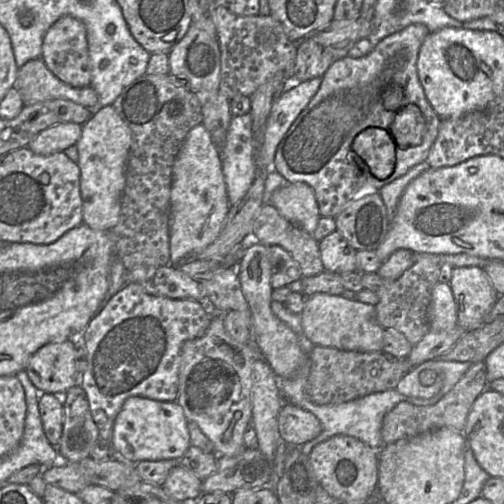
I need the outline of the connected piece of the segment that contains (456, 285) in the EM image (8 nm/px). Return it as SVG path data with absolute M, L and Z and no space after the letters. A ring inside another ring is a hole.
M475 266L454 267L449 284L457 304L458 326L464 332L482 327L485 324L485 316L491 311L499 298L484 269Z

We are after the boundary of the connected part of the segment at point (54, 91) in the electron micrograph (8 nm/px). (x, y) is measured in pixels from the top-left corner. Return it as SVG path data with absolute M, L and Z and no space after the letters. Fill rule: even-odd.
M42 58L30 60L20 67L14 86L25 105L67 99L90 109L98 103L98 95L91 86L73 87L64 83L51 72Z

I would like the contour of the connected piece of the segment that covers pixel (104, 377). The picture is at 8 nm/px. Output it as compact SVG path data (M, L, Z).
M128 282L91 319L81 334L88 365L80 374L79 384L86 392L90 411L102 440L111 445L115 419L127 398L142 396L160 401L176 401L181 347L185 341L204 335L210 325L211 315L205 302L153 296L139 284Z

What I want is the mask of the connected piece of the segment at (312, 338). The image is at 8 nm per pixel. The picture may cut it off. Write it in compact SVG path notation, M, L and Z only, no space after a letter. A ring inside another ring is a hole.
M315 293L305 297L300 316L304 335L314 345L347 351L382 352L384 328L377 321L375 305L360 302L352 296Z

